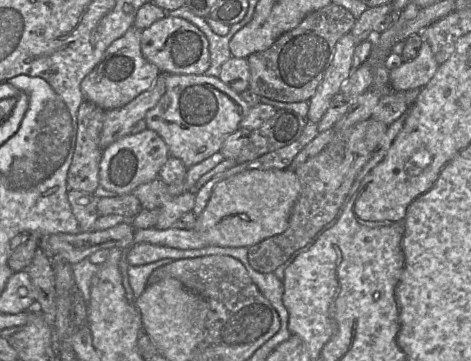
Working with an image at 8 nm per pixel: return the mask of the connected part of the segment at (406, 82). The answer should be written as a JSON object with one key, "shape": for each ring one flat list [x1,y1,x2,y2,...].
{"shape":[[422,41,418,56,390,71,389,81,392,91,421,89,434,76,438,63,427,41]]}

